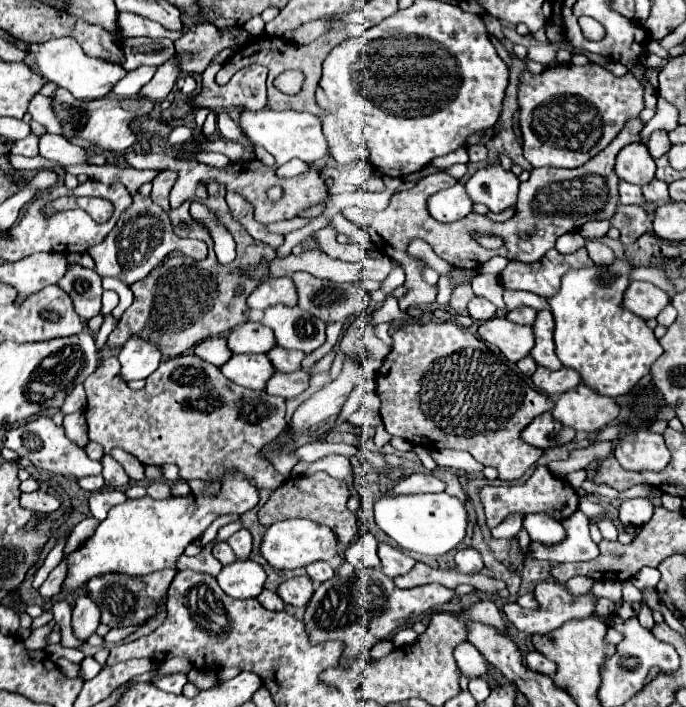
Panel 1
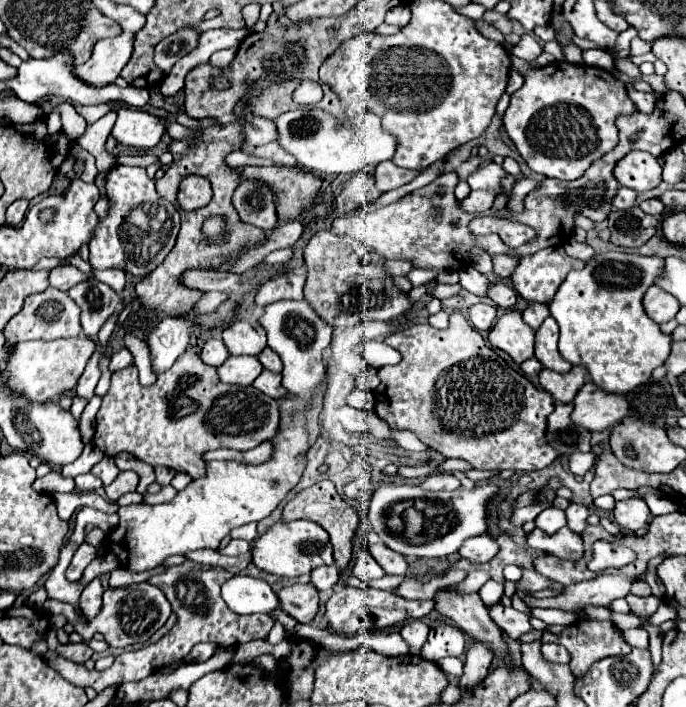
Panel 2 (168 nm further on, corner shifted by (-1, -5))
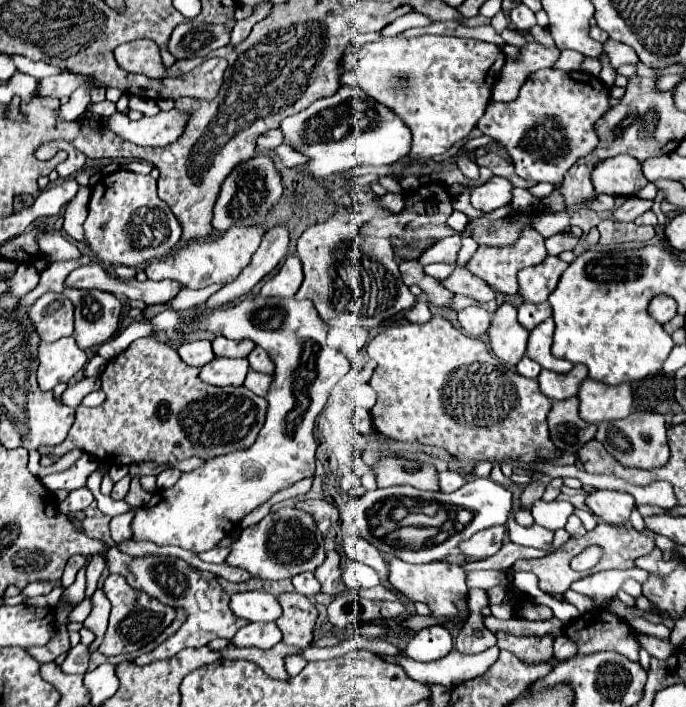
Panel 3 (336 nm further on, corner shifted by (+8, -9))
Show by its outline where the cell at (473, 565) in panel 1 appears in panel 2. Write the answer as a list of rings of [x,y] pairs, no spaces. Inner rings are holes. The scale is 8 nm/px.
[[[489,533],[471,537],[459,549],[459,555],[465,557],[465,559],[469,559],[471,563],[485,563],[491,557],[495,557],[497,553],[499,553],[499,543]]]

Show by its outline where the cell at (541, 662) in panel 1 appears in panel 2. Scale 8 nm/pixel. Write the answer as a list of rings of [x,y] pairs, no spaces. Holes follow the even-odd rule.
[[[545,643],[541,647],[541,653],[547,661],[553,661],[553,663],[569,663],[571,661],[571,655],[565,647],[557,645],[557,643]]]

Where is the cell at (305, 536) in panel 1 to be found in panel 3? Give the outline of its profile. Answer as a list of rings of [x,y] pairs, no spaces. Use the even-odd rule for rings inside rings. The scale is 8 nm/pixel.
[[[282,507],[276,513],[266,515],[260,523],[246,527],[230,549],[232,551],[226,557],[228,565],[246,569],[250,575],[268,581],[288,579],[304,571],[316,571],[326,559],[324,541],[314,519],[294,507]]]

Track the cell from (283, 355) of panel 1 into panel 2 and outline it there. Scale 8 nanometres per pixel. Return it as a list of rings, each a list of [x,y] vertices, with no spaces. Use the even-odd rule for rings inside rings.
[[[265,347],[265,349],[261,351],[259,361],[261,361],[261,365],[263,365],[265,369],[269,369],[269,371],[273,371],[273,373],[281,373],[281,369],[283,369],[281,357],[279,357],[273,349],[269,349],[269,347]]]

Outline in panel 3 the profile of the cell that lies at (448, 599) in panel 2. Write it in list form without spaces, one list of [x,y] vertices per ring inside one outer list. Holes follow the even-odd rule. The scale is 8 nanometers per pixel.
[[[392,559],[388,563],[390,567],[390,583],[396,591],[406,595],[410,601],[422,601],[430,607],[432,617],[436,619],[450,619],[450,623],[458,625],[464,619],[460,617],[460,611],[468,609],[468,587],[466,587],[466,573],[458,565],[450,565],[444,561],[434,561],[426,565],[412,565],[404,563],[402,559]]]

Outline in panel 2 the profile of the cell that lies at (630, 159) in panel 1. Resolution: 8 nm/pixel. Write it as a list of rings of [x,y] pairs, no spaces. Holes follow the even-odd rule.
[[[631,151],[617,161],[613,175],[619,181],[619,185],[641,193],[655,189],[661,183],[661,165],[649,153]]]

